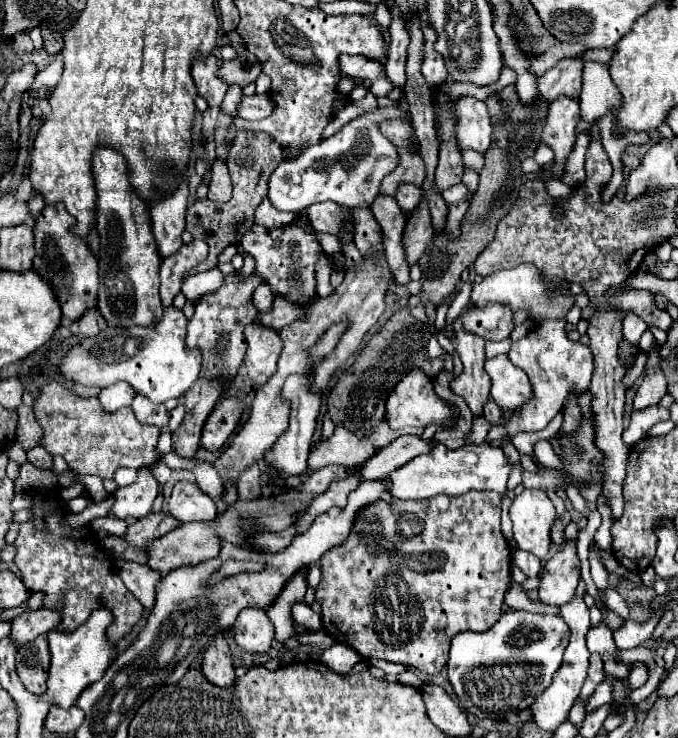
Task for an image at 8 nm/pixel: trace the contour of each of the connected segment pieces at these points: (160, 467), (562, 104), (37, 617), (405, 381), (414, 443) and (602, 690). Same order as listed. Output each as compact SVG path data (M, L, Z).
M161 460L161 462L157 462L153 468L151 468L151 472L153 472L153 476L157 478L157 482L159 484L165 484L167 480L169 480L169 476L171 476L171 470L167 468L167 464Z
M559 96L557 100L551 102L545 132L543 132L541 140L545 144L549 144L555 152L553 174L563 172L563 162L575 144L573 128L577 126L577 120L579 120L579 100L577 98Z
M41 608L33 612L25 612L17 616L11 624L11 642L17 646L29 644L37 636L49 632L53 624L57 624L57 616L53 616L53 612L41 612Z
M413 368L413 372L405 374L405 378L401 378L397 386L389 392L389 398L385 404L385 418L389 420L389 428L393 430L427 428L429 424L437 424L441 428L453 428L453 422L457 420L449 404L435 394L433 380L419 368Z
M415 434L399 436L389 446L381 448L377 454L373 454L369 460L365 460L357 468L357 474L361 480L377 480L377 478L387 476L389 472L401 468L401 464L407 464L413 456L427 452L431 446L433 446L433 440L425 442Z
M607 676L607 678L605 678L605 682L597 688L597 692L589 698L587 712L595 710L595 708L599 708L599 706L603 706L603 704L607 704L607 702L609 702L609 676Z

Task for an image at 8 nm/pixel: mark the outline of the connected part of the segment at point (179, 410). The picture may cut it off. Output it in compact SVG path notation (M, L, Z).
M179 404L177 408L173 408L169 412L169 430L171 432L175 432L179 428L179 424L183 422L183 416L185 416L185 406L183 404Z

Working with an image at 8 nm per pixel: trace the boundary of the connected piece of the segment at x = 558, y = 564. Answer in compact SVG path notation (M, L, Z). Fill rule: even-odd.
M571 538L563 548L547 560L541 572L539 598L545 604L567 604L579 584L579 556L577 556L577 538Z

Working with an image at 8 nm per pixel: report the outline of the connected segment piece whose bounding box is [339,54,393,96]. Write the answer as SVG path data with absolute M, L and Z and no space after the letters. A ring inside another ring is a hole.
M341 54L339 66L345 76L369 80L371 82L369 90L373 96L387 96L393 90L393 84L389 84L389 80L385 80L385 72L383 72L379 60L371 60L367 56Z

